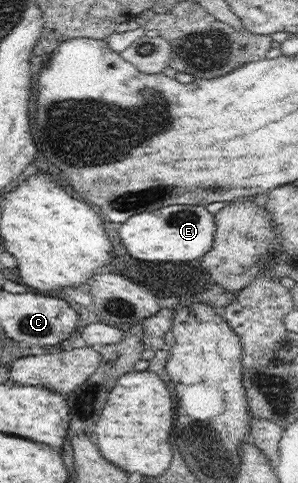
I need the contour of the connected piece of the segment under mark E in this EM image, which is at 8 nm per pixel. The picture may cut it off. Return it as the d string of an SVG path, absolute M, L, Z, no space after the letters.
M170 206L128 218L120 226L118 236L132 256L154 262L202 258L212 248L215 232L214 215L204 206Z

